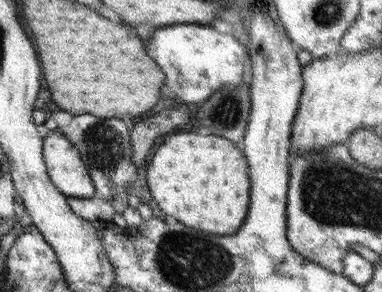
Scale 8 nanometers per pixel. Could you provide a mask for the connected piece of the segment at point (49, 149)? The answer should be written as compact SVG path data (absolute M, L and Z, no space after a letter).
M58 129L50 130L44 138L44 159L47 174L61 192L70 197L91 198L94 195L95 186L79 148Z

